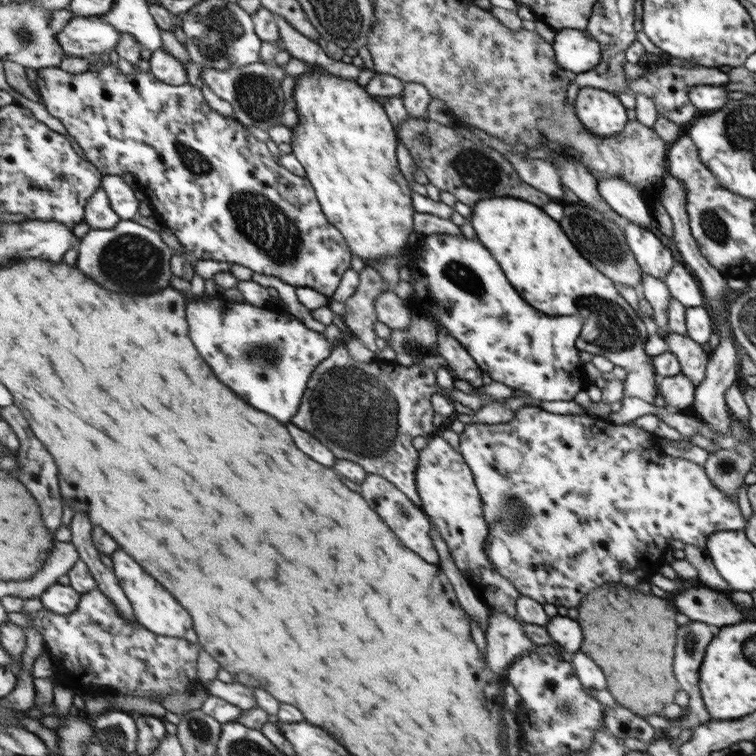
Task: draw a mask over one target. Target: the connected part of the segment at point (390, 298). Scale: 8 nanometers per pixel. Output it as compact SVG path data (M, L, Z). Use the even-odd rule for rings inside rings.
M382 292L374 300L377 320L390 326L391 330L406 330L412 322L411 306L393 292Z

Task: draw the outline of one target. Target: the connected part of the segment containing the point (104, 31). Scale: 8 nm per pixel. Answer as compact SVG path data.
M76 16L66 27L58 34L58 42L60 46L66 50L66 55L87 57L90 54L111 54L112 50L118 51L120 45L120 37L122 33L118 31L112 24L101 20L98 17L82 17Z

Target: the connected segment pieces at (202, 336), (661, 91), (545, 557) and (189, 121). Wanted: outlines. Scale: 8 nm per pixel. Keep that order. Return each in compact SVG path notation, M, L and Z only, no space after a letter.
M195 297L188 304L188 320L190 330L194 330L194 346L202 350L202 358L214 366L214 374L226 382L226 386L234 386L250 406L274 414L280 422L288 422L300 400L308 388L308 382L314 370L325 358L332 353L332 342L318 331L310 330L300 319L296 319L288 312L270 312L270 309L256 308L252 304L234 304L233 301L224 302L215 297Z
M662 64L652 71L644 72L636 80L628 81L632 95L638 97L642 93L646 98L654 101L657 114L682 126L688 126L694 121L694 116L700 110L689 100L688 88L692 86L725 86L729 82L728 73L720 68L708 68L703 66L686 68L677 65Z
M524 405L514 411L512 420L506 423L492 424L466 423L465 430L459 435L460 452L468 467L471 469L474 482L478 488L482 503L483 515L490 527L490 534L486 538L484 551L494 569L509 578L517 587L521 595L529 596L540 604L554 604L572 608L578 606L580 600L602 584L609 582L622 582L628 588L640 582L648 582L648 578L654 573L659 573L658 564L664 565L662 552L667 552L668 540L680 540L684 544L690 544L704 550L706 541L718 531L738 530L746 526L737 498L726 497L709 475L704 474L702 465L694 464L690 460L672 458L662 452L662 438L642 430L635 426L634 422L618 425L604 418L597 418L589 414L554 414L540 406Z
M111 62L106 63L100 70L88 70L81 74L71 74L60 67L40 69L35 85L47 110L66 126L68 132L76 138L76 142L84 150L86 157L105 175L122 175L130 172L136 176L165 228L168 228L178 238L178 242L186 248L186 252L196 260L216 260L216 262L229 262L231 265L242 264L260 274L279 278L290 286L313 288L327 297L332 296L340 288L341 278L351 268L350 260L352 260L353 251L350 250L345 236L326 218L312 183L306 176L300 177L285 166L276 164L276 158L268 152L263 141L257 140L248 128L235 118L226 118L226 116L218 114L216 110L212 110L203 98L200 89L189 83L182 86L171 86L169 83L161 82L150 71L141 71L136 74L124 63L116 66Z

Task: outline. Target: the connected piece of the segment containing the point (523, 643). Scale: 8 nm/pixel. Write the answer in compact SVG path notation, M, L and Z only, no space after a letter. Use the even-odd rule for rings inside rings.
M488 605L488 627L486 627L486 665L505 676L508 666L512 662L527 654L534 644L522 629L522 623L518 618L510 617L508 613L498 607Z

